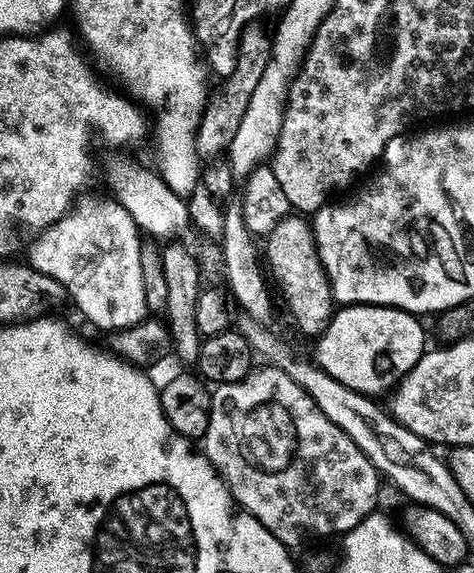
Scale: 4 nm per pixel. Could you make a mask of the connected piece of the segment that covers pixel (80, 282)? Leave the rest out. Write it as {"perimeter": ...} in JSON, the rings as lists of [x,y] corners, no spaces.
{"perimeter":[[[79,194],[72,206],[47,227],[41,228],[30,247],[28,262],[40,273],[60,281],[78,311],[94,327],[113,333],[147,318],[140,251],[143,240],[136,221],[109,194]]]}

